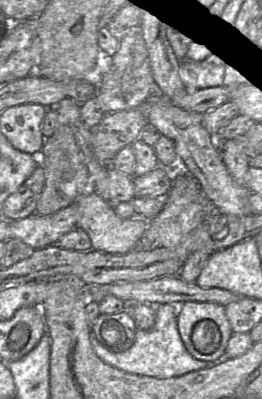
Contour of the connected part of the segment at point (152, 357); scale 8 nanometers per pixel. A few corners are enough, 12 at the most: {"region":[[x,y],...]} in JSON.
{"region":[[177,305],[156,307],[150,330],[137,330],[124,352],[106,349],[91,332],[105,363],[159,379],[209,369],[185,348]]}

